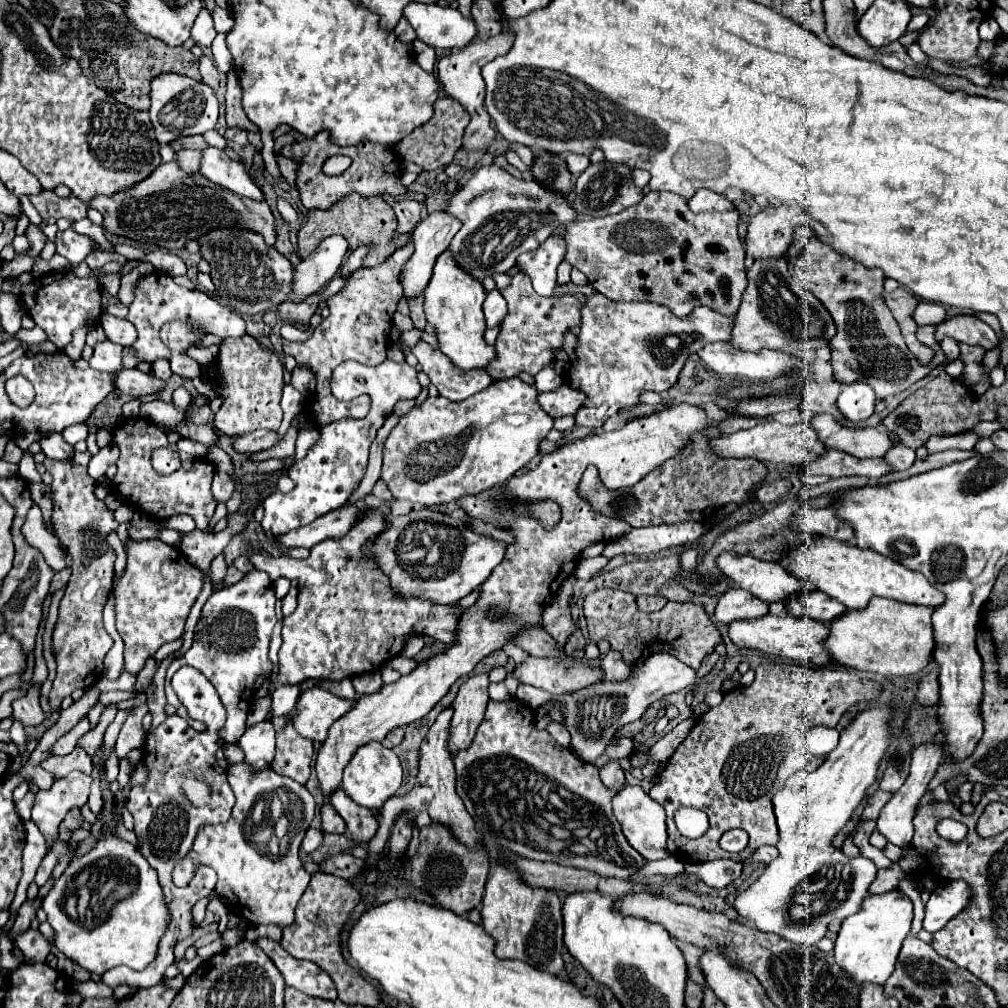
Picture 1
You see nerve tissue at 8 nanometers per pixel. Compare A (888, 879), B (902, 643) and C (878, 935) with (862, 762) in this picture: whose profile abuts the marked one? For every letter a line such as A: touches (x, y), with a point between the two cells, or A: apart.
A: touches (872, 881)
B: apart
C: touches (858, 909)

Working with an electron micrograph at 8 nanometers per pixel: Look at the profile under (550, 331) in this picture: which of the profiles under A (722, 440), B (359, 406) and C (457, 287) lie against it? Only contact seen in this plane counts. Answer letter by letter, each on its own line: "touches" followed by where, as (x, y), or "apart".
A: apart
B: apart
C: touches (493, 358)

